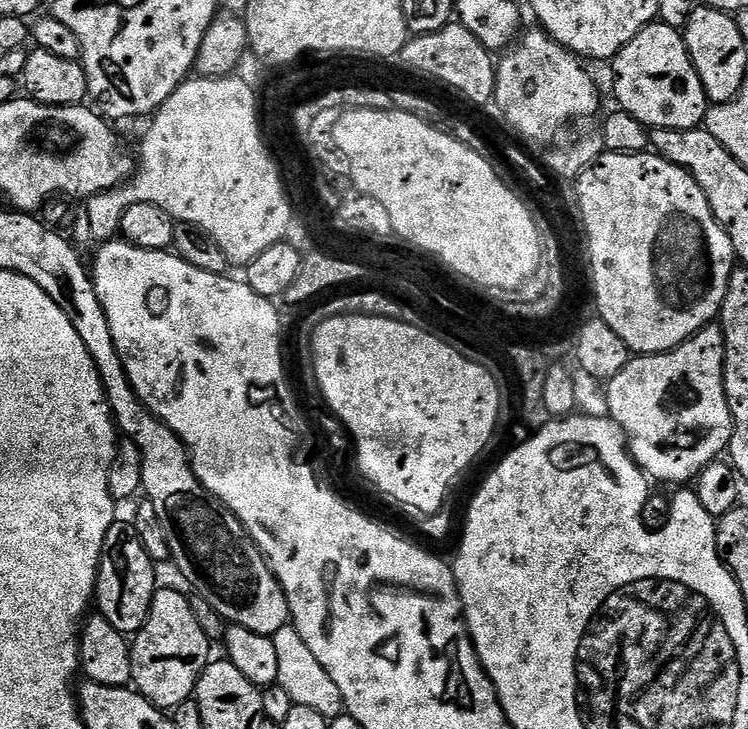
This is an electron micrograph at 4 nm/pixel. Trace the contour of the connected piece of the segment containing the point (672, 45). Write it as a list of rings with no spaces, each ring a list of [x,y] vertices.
[[[663,22],[648,24],[614,58],[616,100],[626,114],[638,118],[645,128],[690,130],[701,127],[710,107],[702,78],[690,62],[681,29]]]

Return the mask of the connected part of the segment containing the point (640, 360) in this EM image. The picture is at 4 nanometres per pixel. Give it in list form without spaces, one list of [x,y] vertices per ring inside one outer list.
[[[713,322],[694,333],[688,340],[684,340],[678,347],[672,349],[671,352],[653,352],[651,354],[640,354],[628,361],[621,372],[612,380],[607,381],[606,393],[608,398],[608,416],[610,419],[619,424],[621,432],[624,433],[625,440],[628,441],[628,452],[632,456],[632,461],[643,470],[645,476],[653,481],[661,480],[664,484],[680,484],[676,486],[684,486],[687,482],[695,481],[700,475],[700,471],[707,464],[712,463],[721,455],[720,452],[729,447],[732,442],[732,411],[728,405],[726,398],[726,390],[724,389],[724,329],[719,323]]]

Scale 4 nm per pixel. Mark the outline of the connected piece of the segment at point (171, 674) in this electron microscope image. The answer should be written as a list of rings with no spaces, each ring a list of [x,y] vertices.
[[[161,587],[150,606],[148,621],[131,641],[132,684],[135,691],[161,710],[193,699],[196,684],[210,663],[208,636],[192,604],[176,588]]]

